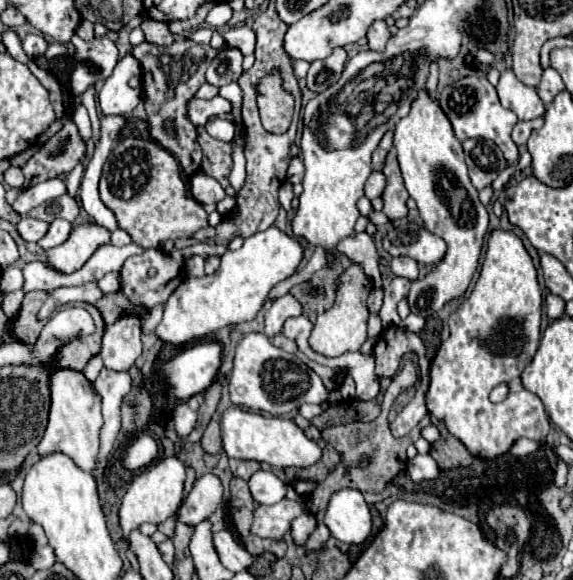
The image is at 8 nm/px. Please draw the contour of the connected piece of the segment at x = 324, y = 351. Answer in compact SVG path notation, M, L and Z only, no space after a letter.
M351 265L343 271L343 275L339 277L337 291L335 291L333 307L327 309L325 313L321 313L313 325L313 331L309 337L309 347L315 353L321 353L325 357L339 357L347 351L361 349L361 345L367 339L367 317L369 317L365 299L371 289L373 289L373 285L359 265Z

